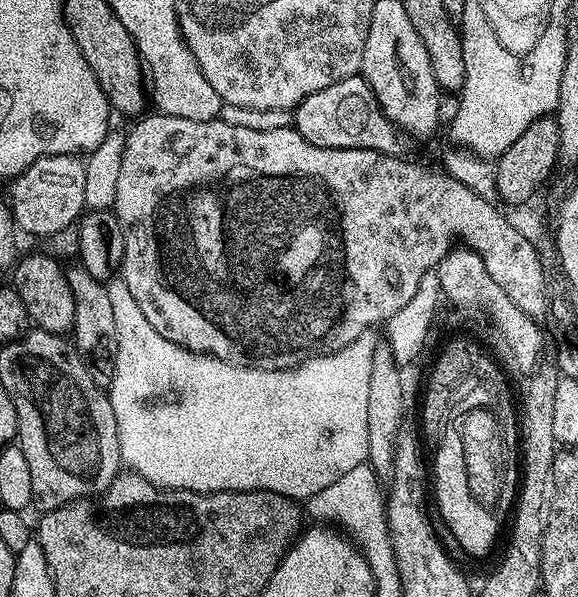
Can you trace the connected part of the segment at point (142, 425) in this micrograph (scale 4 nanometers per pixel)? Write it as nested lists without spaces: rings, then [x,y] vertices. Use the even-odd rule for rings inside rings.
[[[116,276],[110,279],[106,283],[106,287],[109,292],[109,300],[115,306],[113,308],[113,321],[117,323],[117,364],[115,365],[115,376],[109,387],[109,397],[111,399],[111,407],[113,408],[113,416],[117,420],[117,428],[119,429],[119,457],[124,467],[130,468],[134,473],[139,474],[145,480],[149,480],[161,490],[192,490],[198,494],[216,494],[219,490],[268,490],[269,492],[284,494],[287,498],[306,500],[312,498],[317,492],[321,492],[321,488],[333,484],[333,480],[339,479],[340,476],[345,476],[345,472],[349,472],[352,468],[357,468],[360,464],[367,462],[367,453],[369,452],[369,372],[371,371],[371,356],[377,345],[376,339],[371,339],[372,335],[370,333],[363,334],[347,346],[342,346],[339,350],[333,350],[322,355],[312,355],[292,369],[271,370],[267,388],[261,388],[261,402],[219,402],[217,396],[221,394],[221,388],[231,386],[231,382],[225,382],[225,384],[221,382],[221,386],[217,386],[217,382],[199,382],[199,374],[201,374],[199,368],[203,368],[203,366],[191,366],[193,362],[195,364],[199,362],[199,354],[196,354],[194,350],[188,350],[186,346],[179,346],[176,342],[169,340],[165,336],[161,336],[161,332],[157,332],[157,328],[153,328],[153,324],[145,322],[145,312],[141,312],[140,306],[133,300],[133,292],[123,290],[122,277]]]

